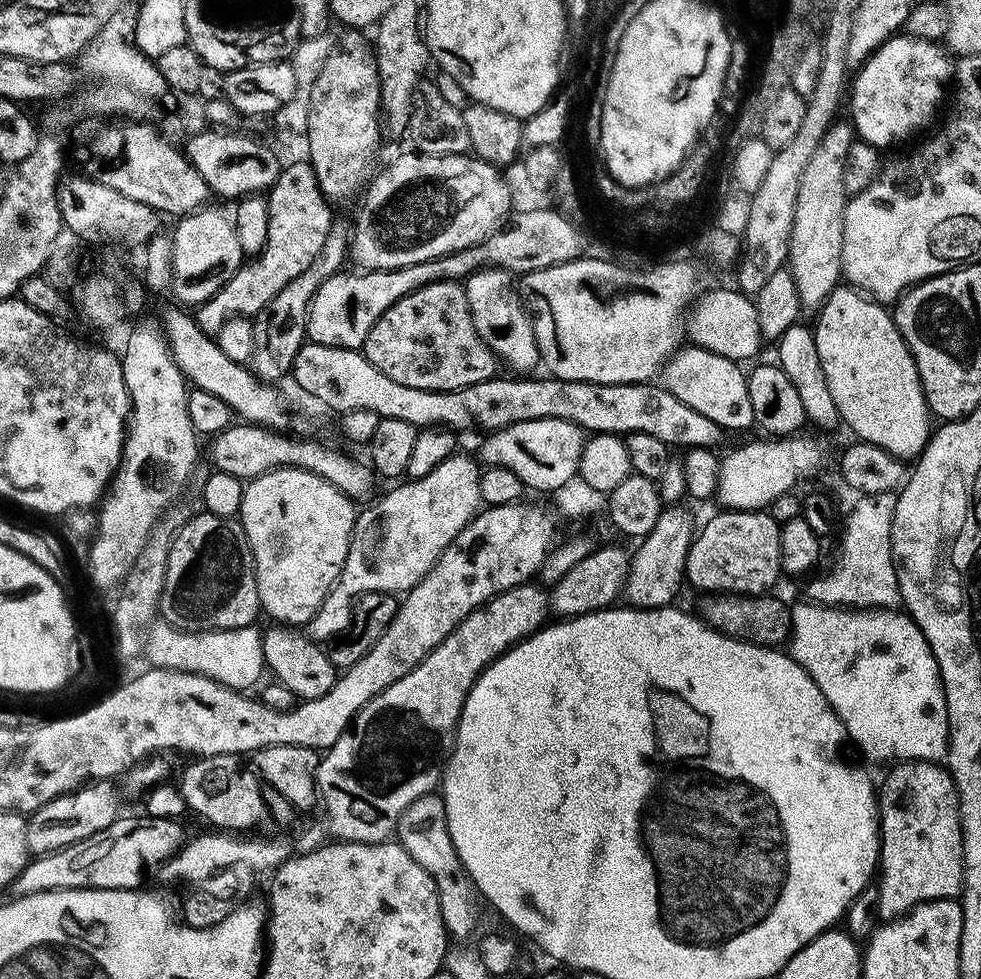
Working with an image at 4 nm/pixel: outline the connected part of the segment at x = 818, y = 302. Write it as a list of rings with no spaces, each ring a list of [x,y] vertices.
[[[837,123],[829,128],[820,145],[809,158],[802,173],[801,186],[798,188],[797,204],[793,207],[793,224],[787,240],[788,273],[794,278],[798,290],[801,309],[818,310],[828,300],[832,289],[841,283],[840,255],[842,254],[842,230],[844,229],[844,206],[846,193],[843,188],[843,166],[848,147],[854,141],[854,129],[851,123]]]

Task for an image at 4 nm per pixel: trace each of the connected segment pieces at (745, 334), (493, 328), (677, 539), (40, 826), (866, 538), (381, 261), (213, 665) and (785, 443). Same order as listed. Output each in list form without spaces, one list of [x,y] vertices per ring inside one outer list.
[[[735,287],[712,288],[709,292],[701,291],[693,299],[686,312],[686,319],[682,328],[693,345],[704,348],[708,352],[713,352],[719,356],[724,356],[728,360],[745,362],[762,345],[760,327],[758,326],[758,316],[756,306],[751,295],[745,295]]]
[[[481,266],[463,281],[464,293],[468,299],[468,310],[472,315],[474,330],[480,335],[488,349],[496,355],[497,361],[501,365],[504,364],[508,368],[513,368],[513,373],[528,374],[532,371],[531,368],[535,364],[541,363],[540,351],[538,350],[538,342],[534,338],[534,330],[532,322],[528,318],[527,312],[524,311],[524,306],[521,304],[518,297],[517,289],[514,287],[514,280],[509,273],[503,268],[493,268],[491,266]]]
[[[664,506],[660,509],[654,530],[639,541],[630,556],[628,581],[624,584],[623,599],[633,608],[667,608],[685,583],[684,563],[694,539],[692,516],[683,506]]]
[[[108,782],[86,784],[74,792],[46,802],[27,817],[26,846],[33,857],[45,856],[47,852],[57,852],[79,840],[90,838],[100,830],[105,830],[118,817],[116,792]]]
[[[896,492],[882,494],[857,495],[848,517],[844,520],[844,533],[840,536],[840,560],[852,576],[839,576],[832,572],[829,576],[820,576],[808,584],[807,599],[814,604],[827,604],[841,608],[890,608],[895,609],[901,603],[900,587],[896,574],[896,563],[892,561],[892,527],[896,509]]]
[[[407,150],[408,152],[404,152],[401,154],[397,160],[392,160],[388,165],[385,166],[384,169],[381,170],[380,173],[377,174],[376,177],[373,175],[371,177],[372,185],[369,186],[368,189],[364,192],[364,197],[360,200],[360,209],[356,212],[356,221],[353,219],[350,224],[350,260],[353,260],[353,265],[359,266],[364,270],[390,270],[391,268],[405,268],[406,266],[414,266],[418,262],[430,262],[431,260],[437,260],[440,256],[445,256],[446,254],[450,254],[451,252],[457,252],[462,248],[473,248],[475,244],[480,244],[485,238],[490,235],[490,233],[495,232],[497,228],[501,227],[505,223],[506,217],[513,211],[510,192],[507,189],[506,182],[504,181],[504,173],[501,171],[497,165],[487,164],[485,160],[481,160],[472,154],[465,154],[463,156],[426,156],[423,152],[418,152],[415,150]]]
[[[156,622],[146,632],[148,664],[179,672],[193,672],[239,689],[240,684],[252,684],[265,671],[264,645],[259,627],[231,628],[225,632],[182,632],[171,624]]]
[[[792,434],[787,438],[760,438],[764,440],[752,440],[733,452],[728,452],[720,460],[720,469],[716,475],[715,499],[721,500],[723,507],[728,510],[742,512],[755,512],[767,509],[782,494],[793,491],[803,476],[808,476],[820,464],[820,452],[812,440],[803,440],[800,434]]]

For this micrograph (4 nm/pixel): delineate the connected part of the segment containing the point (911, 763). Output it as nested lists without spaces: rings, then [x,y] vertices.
[[[905,760],[888,772],[884,785],[878,788],[878,819],[880,821],[880,858],[878,887],[879,919],[887,922],[932,900],[950,900],[964,890],[964,831],[960,825],[960,796],[952,773],[943,763],[931,760]]]

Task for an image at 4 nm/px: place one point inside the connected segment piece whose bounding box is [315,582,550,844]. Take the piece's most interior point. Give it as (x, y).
(395, 750)

